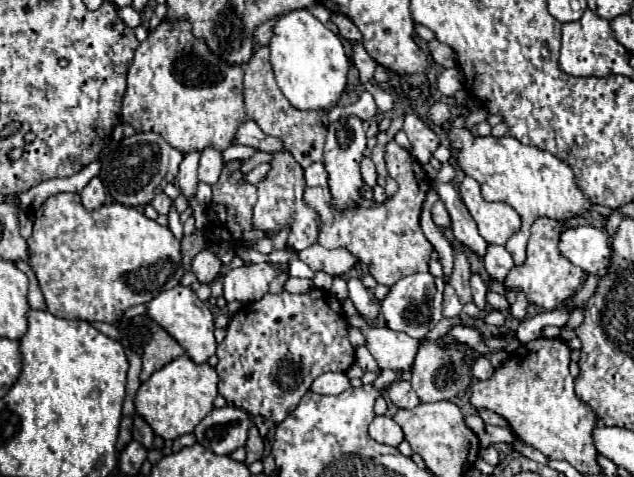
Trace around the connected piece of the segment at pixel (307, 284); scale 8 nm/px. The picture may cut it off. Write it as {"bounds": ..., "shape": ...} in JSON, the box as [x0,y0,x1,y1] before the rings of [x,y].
{"bounds":[285,278,313,292],"shape":[[[289,278],[285,282],[287,292],[309,292],[313,288],[313,280],[301,280],[301,278]]]}

